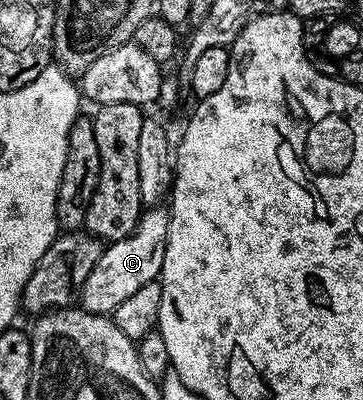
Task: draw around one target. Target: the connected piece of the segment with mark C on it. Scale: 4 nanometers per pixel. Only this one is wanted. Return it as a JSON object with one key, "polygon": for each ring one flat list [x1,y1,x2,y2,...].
{"polygon":[[166,206,149,207,140,215,133,233,116,243,107,243,104,246,101,257,97,265,93,265,89,277,85,277,83,290,79,292,77,299,83,310,93,313,94,315,110,316,117,309,117,305,122,305,132,293,137,293,137,289,143,288,144,285,156,282,158,280,163,262,165,261,165,245,171,232,171,217]]}

